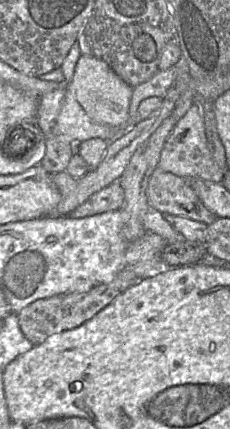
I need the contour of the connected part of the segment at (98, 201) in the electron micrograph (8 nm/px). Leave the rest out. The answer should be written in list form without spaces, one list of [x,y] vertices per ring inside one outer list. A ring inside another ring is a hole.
[[[119,181],[102,188],[90,196],[83,204],[70,212],[70,218],[83,218],[107,211],[114,211],[124,206],[124,190]]]

